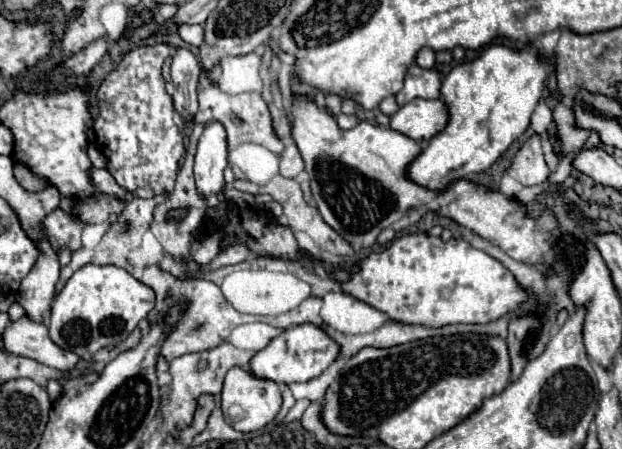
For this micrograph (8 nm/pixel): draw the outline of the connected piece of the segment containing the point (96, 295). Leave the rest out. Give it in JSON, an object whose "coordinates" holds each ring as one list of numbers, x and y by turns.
{"coordinates":[[88,264,72,274,62,292,54,298,50,318,50,338,64,350,90,358,104,346,116,346,154,308,154,292,118,266]]}

